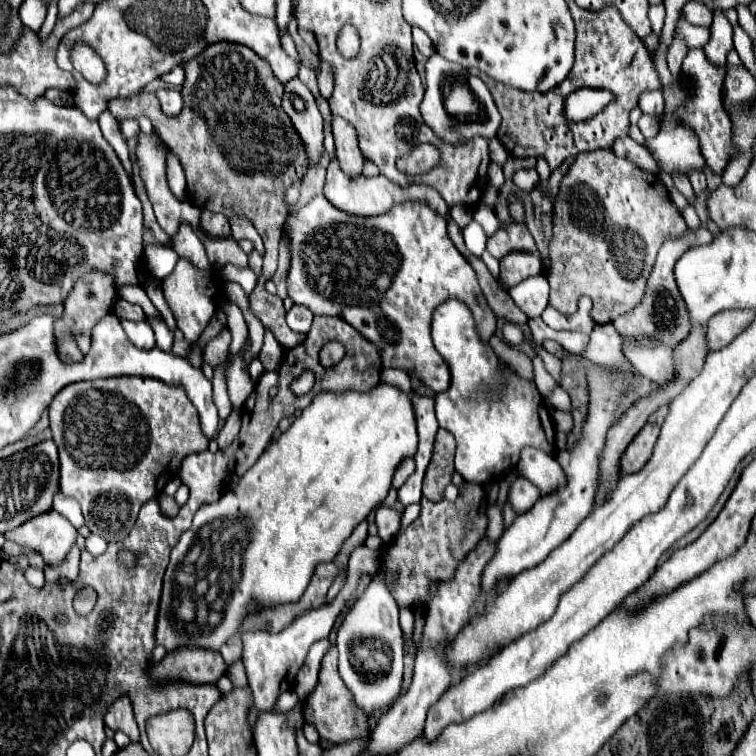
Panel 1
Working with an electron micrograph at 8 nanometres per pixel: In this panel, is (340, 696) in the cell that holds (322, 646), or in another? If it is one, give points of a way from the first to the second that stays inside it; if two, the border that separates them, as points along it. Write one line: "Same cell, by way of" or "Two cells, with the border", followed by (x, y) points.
Two cells, with the border (302, 701), (318, 685), (323, 658), (333, 645)

